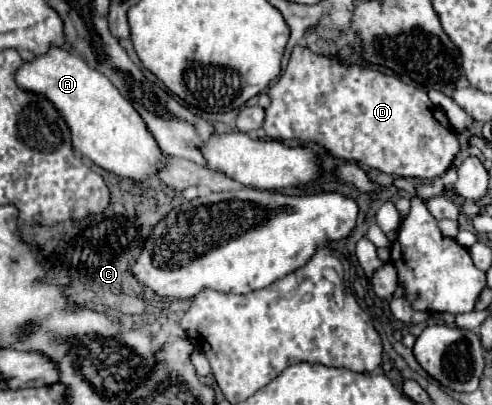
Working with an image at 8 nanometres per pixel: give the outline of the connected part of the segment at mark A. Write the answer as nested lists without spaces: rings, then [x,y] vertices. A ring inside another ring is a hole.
[[[51,48],[47,54],[37,56],[19,68],[17,84],[23,90],[39,92],[49,98],[71,128],[73,148],[103,170],[121,178],[131,178],[133,182],[145,182],[167,164],[167,156],[155,146],[155,138],[151,138],[147,124],[139,118],[131,102],[115,90],[109,78],[91,70],[79,54]]]

